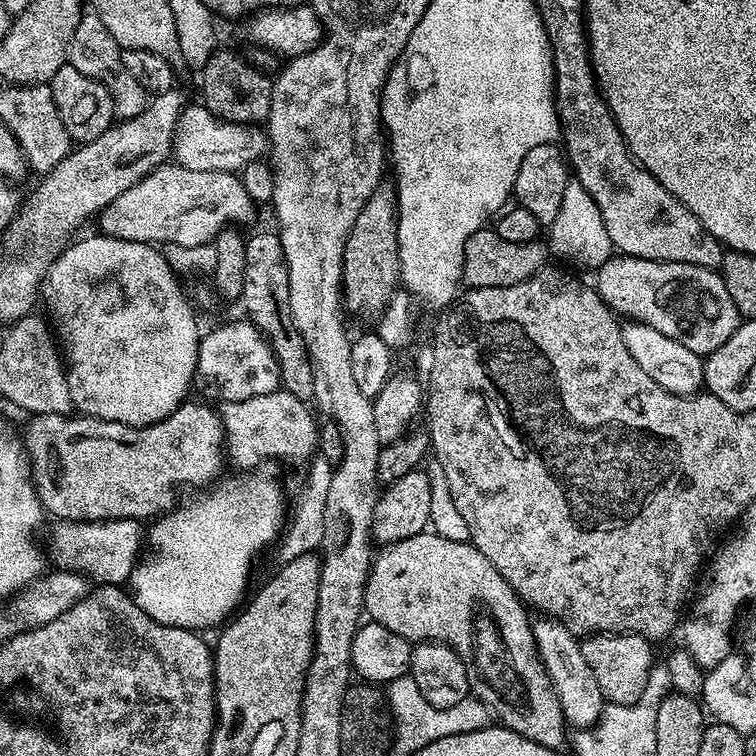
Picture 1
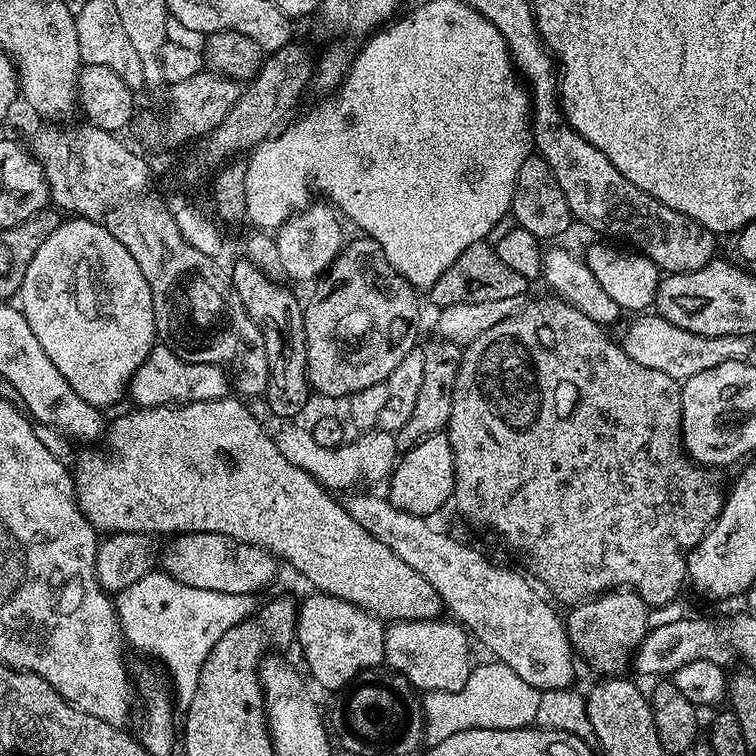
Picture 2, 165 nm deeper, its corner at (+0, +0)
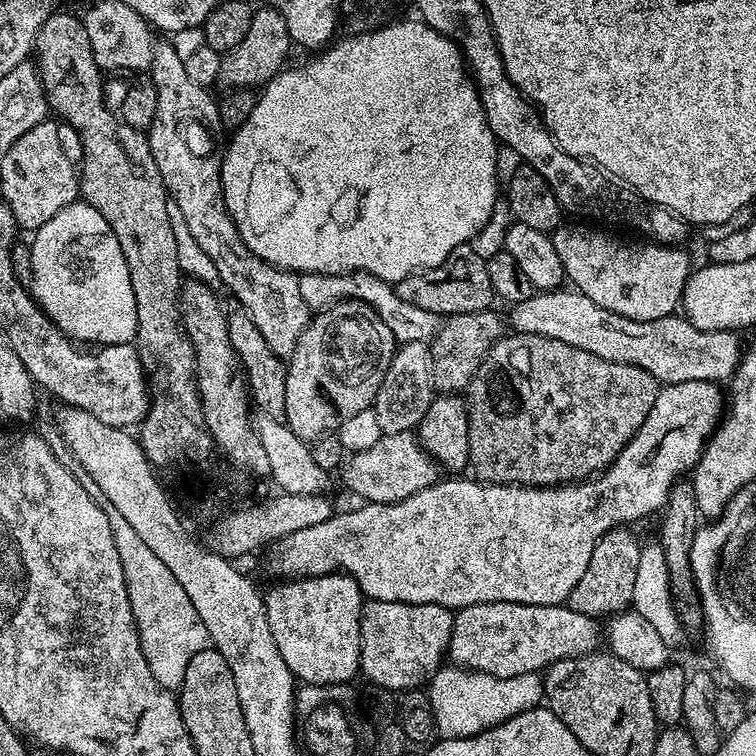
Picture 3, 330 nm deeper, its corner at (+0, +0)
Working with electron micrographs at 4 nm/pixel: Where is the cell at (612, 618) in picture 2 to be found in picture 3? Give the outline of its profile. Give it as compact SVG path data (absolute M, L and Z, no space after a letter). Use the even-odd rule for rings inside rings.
M628 526L612 528L600 539L598 546L594 546L594 554L590 554L590 566L586 566L586 574L578 578L578 586L574 586L574 590L568 595L567 607L573 608L578 614L607 618L625 611L631 605L642 547L641 541L636 541L632 531Z

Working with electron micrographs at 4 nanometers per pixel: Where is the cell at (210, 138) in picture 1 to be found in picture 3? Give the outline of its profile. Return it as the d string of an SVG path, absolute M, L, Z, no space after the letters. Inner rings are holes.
M309 272L301 275L299 282L302 298L312 310L330 308L333 304L349 298L363 300L376 311L378 318L382 318L382 322L386 322L386 326L390 326L390 330L396 335L400 344L431 341L442 323L441 317L434 315L430 310L421 310L419 306L410 306L410 302L406 302L396 293L393 285L366 272L343 276L323 276Z

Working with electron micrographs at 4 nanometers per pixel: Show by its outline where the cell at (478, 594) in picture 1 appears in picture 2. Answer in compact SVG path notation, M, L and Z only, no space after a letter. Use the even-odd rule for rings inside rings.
M225 398L223 400L203 400L193 404L173 404L166 408L138 408L133 407L132 412L120 416L116 421L109 423L106 428L106 441L108 440L108 452L84 452L76 460L76 472L74 468L74 487L76 489L76 504L82 510L82 514L96 527L97 533L111 534L113 532L143 532L155 534L157 537L175 537L185 532L217 532L223 536L234 538L238 542L253 544L264 548L281 561L289 560L310 583L317 593L326 596L337 596L354 606L364 608L374 616L379 616L385 622L397 620L435 620L441 615L442 603L434 586L412 569L394 552L372 536L358 524L345 510L339 499L335 500L333 493L323 488L314 477L306 474L294 462L286 462L282 458L282 450L278 450L275 439L256 421L256 416L247 408L245 401L240 398Z

